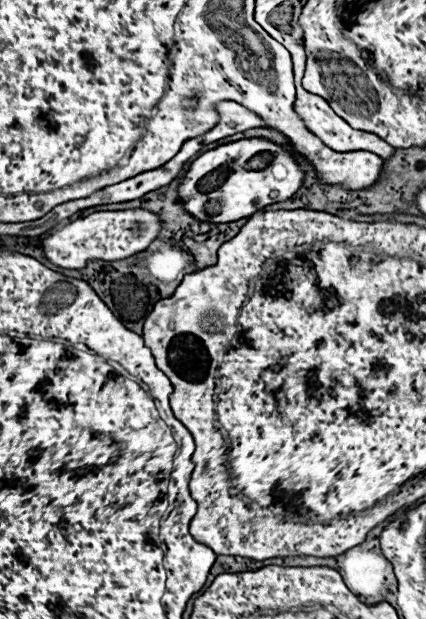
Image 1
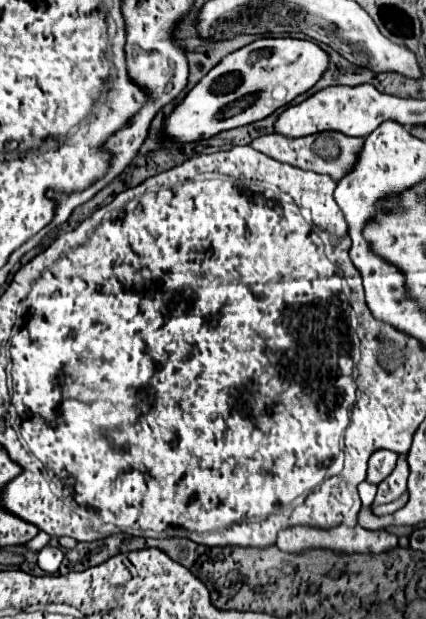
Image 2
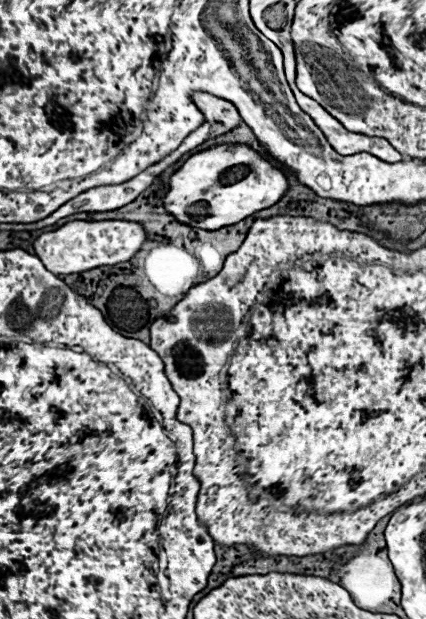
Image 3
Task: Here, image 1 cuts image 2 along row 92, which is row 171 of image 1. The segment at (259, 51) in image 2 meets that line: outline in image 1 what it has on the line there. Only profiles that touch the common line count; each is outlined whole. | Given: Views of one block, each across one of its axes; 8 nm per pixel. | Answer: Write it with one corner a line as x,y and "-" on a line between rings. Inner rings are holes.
248,138
248,140
222,144
198,156
190,164
186,176
180,180
178,198
182,208
198,222
210,222
210,224
236,222
240,218
248,218
250,214
262,210
264,206
288,200
298,192
302,180
304,180
304,172
300,170
290,150
264,138
-
260,152
270,152
274,156
272,162
258,172
246,170
246,162

